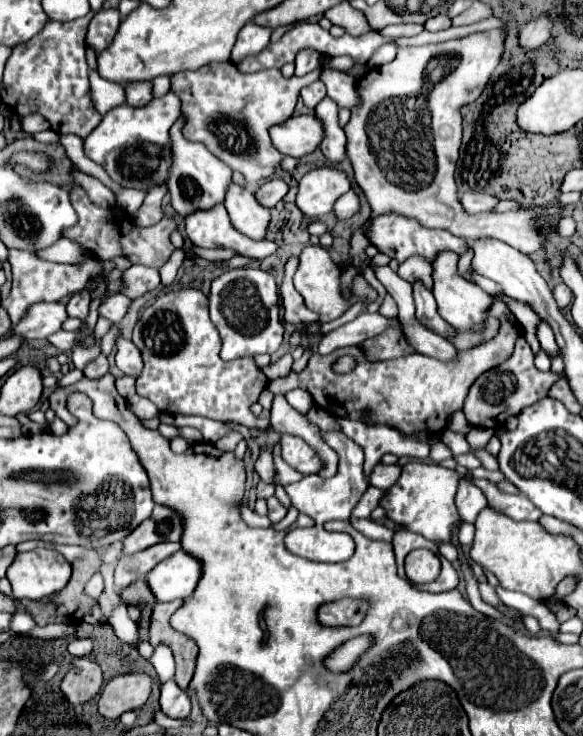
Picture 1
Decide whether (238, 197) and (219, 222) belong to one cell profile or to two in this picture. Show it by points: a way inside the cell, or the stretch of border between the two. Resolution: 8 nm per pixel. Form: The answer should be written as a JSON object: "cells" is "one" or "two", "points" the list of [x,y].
{"cells":"two","points":[[224,204],[232,227],[236,231],[241,232],[241,234],[244,234],[251,240],[263,241],[266,239]]}

